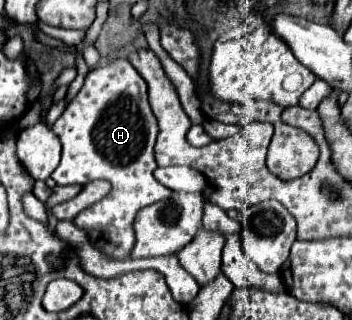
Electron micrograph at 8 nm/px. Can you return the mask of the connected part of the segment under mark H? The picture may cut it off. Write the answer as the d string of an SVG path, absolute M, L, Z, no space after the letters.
M114 60L114 62L102 62L98 68L90 70L86 76L86 82L78 96L68 104L68 108L62 112L62 116L52 126L54 134L62 142L62 160L58 168L52 172L52 178L56 182L74 182L74 184L86 184L92 180L108 180L112 182L112 190L108 196L104 196L94 206L82 210L72 222L80 230L100 230L98 236L98 250L114 260L126 260L130 258L130 252L134 248L134 218L136 214L158 202L172 198L172 190L162 186L154 178L156 160L154 160L154 140L158 134L158 124L152 114L150 102L148 102L148 86L144 78L134 70L134 66L128 60Z

